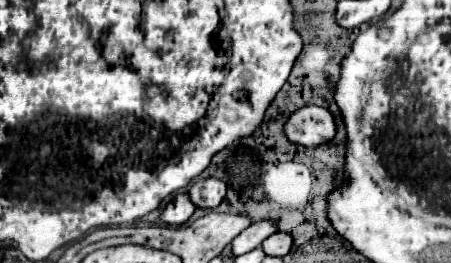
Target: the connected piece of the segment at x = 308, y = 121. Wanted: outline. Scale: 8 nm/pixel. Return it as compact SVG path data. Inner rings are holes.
M304 106L290 114L284 124L284 134L290 142L302 146L318 146L328 142L336 132L332 114L320 106Z

